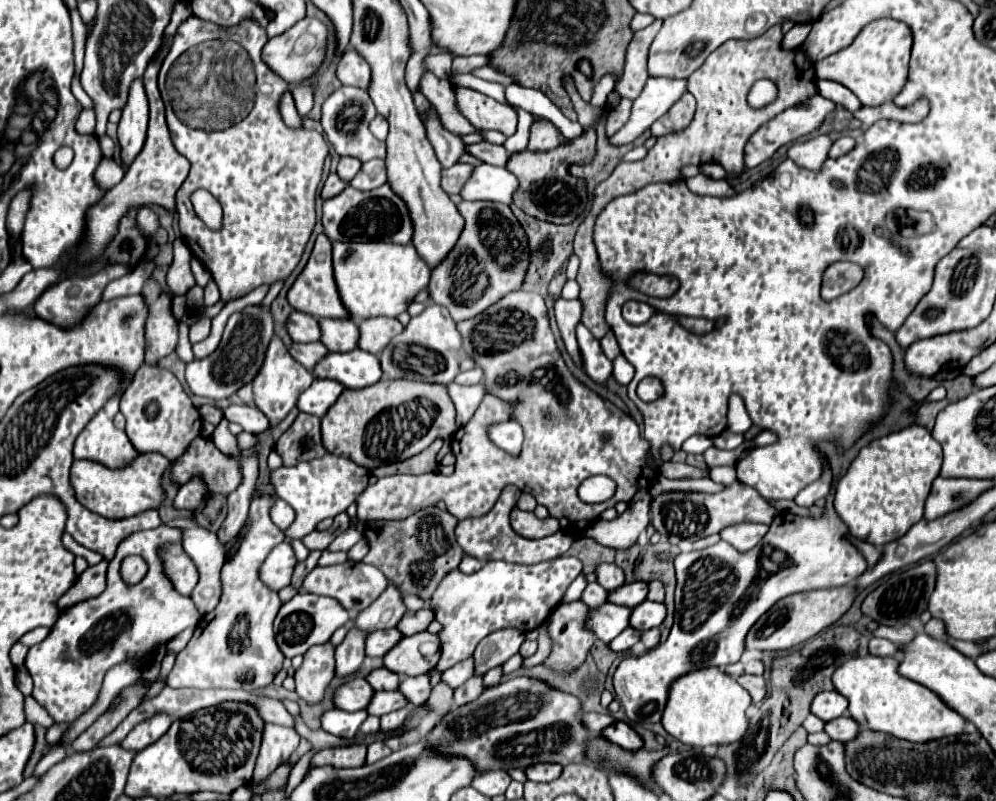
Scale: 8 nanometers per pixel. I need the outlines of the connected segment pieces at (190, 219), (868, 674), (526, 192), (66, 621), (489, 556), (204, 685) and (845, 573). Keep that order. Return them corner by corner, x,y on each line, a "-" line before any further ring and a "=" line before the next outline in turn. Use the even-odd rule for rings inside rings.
191,15
185,23
181,23
177,37
173,41
173,47
171,47
171,51
169,51
169,55
167,55
158,75
158,87
166,105
166,122
169,133
171,133
171,139
173,139
173,145
191,163
191,173
177,193
177,213
179,213
181,235
185,237
185,243
191,249
191,253
211,273
213,281
217,283
217,287
221,291
221,299
225,303
235,301
235,299
251,293
259,285
285,279
297,267
297,263
303,255
303,249
309,241
309,235
315,227
315,191
317,191
317,185
321,181
323,161
329,153
329,143
323,139
321,133
317,133
317,131
293,131
283,123
283,119
279,115
279,97
283,95
283,91
289,89
289,85
263,63
261,49
263,49
265,41
267,41
265,29
259,27
259,23
255,23
251,19
243,21
239,27
225,29
225,27
215,25
215,23
205,23
205,21
197,19
195,15
-
211,39
239,43
253,59
257,83
255,83
255,105
253,105
251,113
243,121
239,121
239,123
235,123
235,125
231,125
223,131
207,133
203,129
191,129
177,119
177,115
175,115
170,104
170,97
165,84
169,67
175,63
175,59
181,53
191,49
193,45
199,45
203,41
211,41
-
197,189
211,191
217,197
217,201
221,203
221,207
223,207
223,227
221,229
213,231
213,229
205,227
205,223
193,211
189,195
=
855,657
839,665
833,675
833,687
843,693
849,701
849,715
871,731
881,731
895,735
897,739
907,739
913,743
927,743
931,739
941,739
949,735
959,735
963,731
965,719
949,709
933,691
927,687
905,679
897,673
899,661
895,657
=
593,127
585,129
579,137
571,139
567,145
559,145
555,151
521,151
511,153
511,159
507,161
507,169
515,173
519,179
519,187
515,191
513,203
525,211
527,215
565,225
575,221
585,209
587,209
587,187
585,181
579,177
573,177
569,167
571,165
585,165
595,155
595,131
=
161,525
157,529
131,533
123,539
115,557
109,561
107,589
95,599
87,599
65,609
49,637
29,649
25,667
35,683
33,699
37,699
57,723
73,723
95,703
103,675
113,665
137,655
147,669
151,665
153,651
161,643
167,643
189,625
199,623
201,615
191,597
179,595
171,581
163,575
163,565
157,555
157,547
163,543
181,543
181,531
-
127,555
139,555
149,565
145,579
133,587
127,587
119,575
121,561
=
509,485
503,489
503,495
499,497
499,501
495,503
495,507
485,515
485,517
479,517
479,519
465,519
465,521
459,521
457,525
457,541
459,545
463,547
463,551
479,561
509,561
509,563
523,563
523,565
531,565
531,563
541,563
541,561
551,561
555,557
561,557
567,553
567,549
571,547
573,543
573,535
571,533
563,533
563,531
557,531
549,537
543,537
543,539
525,539
521,535
517,535
513,531
513,527
509,525
509,513
511,509
515,507
517,503
517,497
521,495
521,491
517,493
519,489
=
257,487
259,497
251,501
251,529
241,543
241,549
225,561
221,569
223,595
219,605
213,609
211,619
203,619
197,625
191,641
179,651
175,667
165,677
165,685
173,689
245,689
255,691
267,687
275,673
283,667
285,655
275,643
273,619
281,607
279,595
259,579
259,567
269,551
285,539
283,531
271,521
269,509
275,503
273,487
=
831,487
823,515
817,519
793,517
781,511
773,519
767,535
751,551
741,553
727,541
719,541
707,549
679,553
675,557
675,625
671,627
669,639
641,657
623,659
613,675
615,695
633,723
661,721
669,685
679,675
739,661
745,651
745,635
779,599
801,591
855,583
867,569
867,561
849,541
849,529
835,513
833,497
835,487

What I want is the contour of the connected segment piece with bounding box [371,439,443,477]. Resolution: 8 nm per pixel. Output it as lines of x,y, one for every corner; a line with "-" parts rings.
437,439
435,443
431,443
431,447
427,447
425,451
421,451
419,455
399,461
399,463
389,463
383,467
377,467
371,471
371,475
375,477
385,477
385,475
393,475
393,473
409,473
409,475
421,475
421,473
431,473
437,467
435,455
441,449
443,439

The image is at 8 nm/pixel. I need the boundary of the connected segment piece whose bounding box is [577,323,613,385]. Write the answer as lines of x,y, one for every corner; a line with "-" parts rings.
579,323
577,327
577,341
583,353
583,363
585,363
585,373
599,385
605,385
607,379
611,377
611,369
613,363
603,355
599,341
591,335
591,331
587,331
587,327
583,323

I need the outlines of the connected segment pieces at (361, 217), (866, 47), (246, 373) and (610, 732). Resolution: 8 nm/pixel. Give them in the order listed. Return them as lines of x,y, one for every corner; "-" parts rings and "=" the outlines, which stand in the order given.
387,183
375,191
357,191
353,187
345,187
343,193
339,193
333,199
327,199
323,203
323,219
321,221
323,221
325,235
331,241
389,241
389,243
405,245
405,243
411,243
411,233
413,233
413,225
411,225
411,219
409,219
403,199
397,197
=
879,19
869,23
847,49
831,55
825,61
819,61
815,65
815,77
843,83
859,97
863,105
875,107
879,103
893,101
893,97
903,89
907,81
909,53
911,29
895,19
=
247,307
241,313
233,313
225,325
219,347
205,359
195,359
187,363
187,385
195,395
209,399
227,399
237,393
239,387
253,381
257,371
263,365
267,343
273,337
273,319
271,313
261,307
=
617,721
617,723
609,725
609,727
605,727
605,729
601,731
601,735
603,735
605,739
609,739
611,743
615,743
615,745
619,745
619,747
625,747
625,749
629,749
629,751
635,751
635,749
643,747
641,737
639,737
627,723
623,723
623,721

